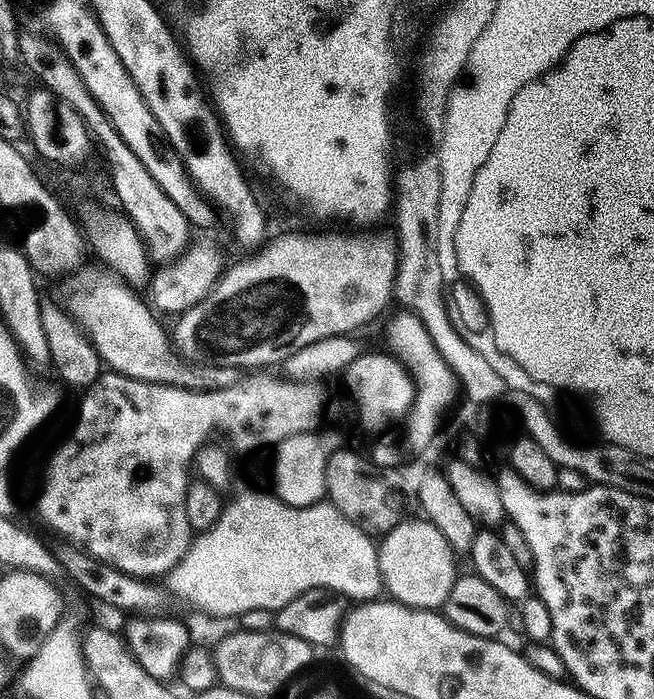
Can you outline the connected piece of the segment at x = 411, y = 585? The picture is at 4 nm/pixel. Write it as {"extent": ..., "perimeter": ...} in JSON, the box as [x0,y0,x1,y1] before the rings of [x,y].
{"extent":[378,518,458,609],"perimeter":[[[427,518],[404,520],[394,526],[394,530],[383,533],[378,551],[384,588],[391,599],[408,608],[443,609],[447,595],[458,577],[458,556],[438,526],[434,526]]]}

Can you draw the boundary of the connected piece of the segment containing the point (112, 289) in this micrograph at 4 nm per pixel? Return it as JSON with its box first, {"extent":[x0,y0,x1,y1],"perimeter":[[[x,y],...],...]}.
{"extent":[66,269,188,387],"perimeter":[[[81,269],[75,275],[76,280],[68,296],[68,301],[66,301],[66,307],[72,319],[89,335],[101,361],[111,371],[126,374],[127,377],[153,381],[156,384],[185,387],[188,382],[186,366],[179,356],[174,354],[157,313],[144,300],[143,303],[135,295],[137,294],[135,289],[115,273],[101,270],[102,272],[94,274],[86,269]]]}

